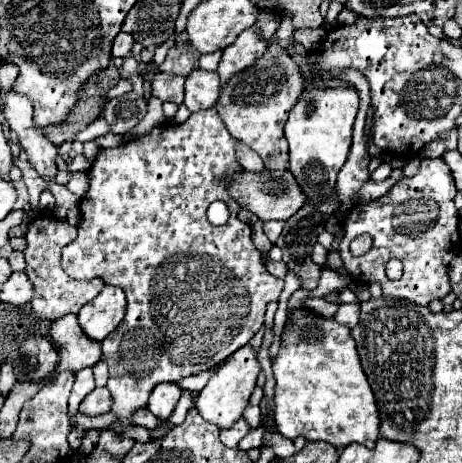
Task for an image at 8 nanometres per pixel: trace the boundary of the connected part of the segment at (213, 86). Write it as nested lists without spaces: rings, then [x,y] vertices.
[[[195,68],[185,82],[185,106],[191,112],[197,110],[207,110],[215,106],[219,98],[219,74],[217,72],[207,72],[201,68]]]

